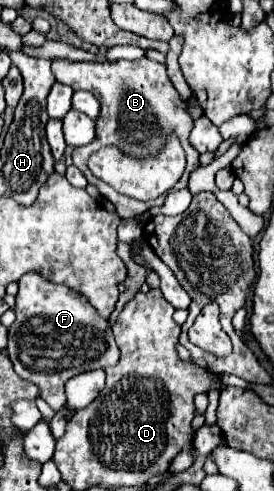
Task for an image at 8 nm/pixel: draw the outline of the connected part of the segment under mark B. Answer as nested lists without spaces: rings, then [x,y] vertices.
[[[139,58],[139,60],[119,60],[119,62],[67,62],[67,60],[53,60],[53,74],[57,78],[57,82],[71,86],[73,90],[89,90],[97,96],[99,104],[101,104],[101,116],[97,118],[97,136],[91,144],[85,144],[81,148],[73,150],[73,164],[85,174],[87,182],[97,186],[97,190],[101,192],[101,196],[105,196],[117,210],[117,214],[121,218],[134,218],[138,214],[143,214],[151,206],[159,206],[163,204],[166,195],[161,195],[151,203],[127,198],[119,192],[115,192],[109,184],[97,180],[89,168],[87,168],[87,158],[97,152],[99,148],[105,146],[119,146],[125,148],[127,152],[135,154],[135,156],[147,156],[151,152],[155,152],[169,130],[173,130],[185,150],[185,158],[187,158],[187,166],[185,172],[181,176],[181,180],[175,184],[173,191],[180,190],[187,186],[187,178],[189,174],[199,166],[199,154],[197,150],[189,144],[189,132],[193,130],[193,118],[185,112],[185,102],[181,102],[177,90],[173,88],[165,66],[157,64],[153,60],[147,58]]]

